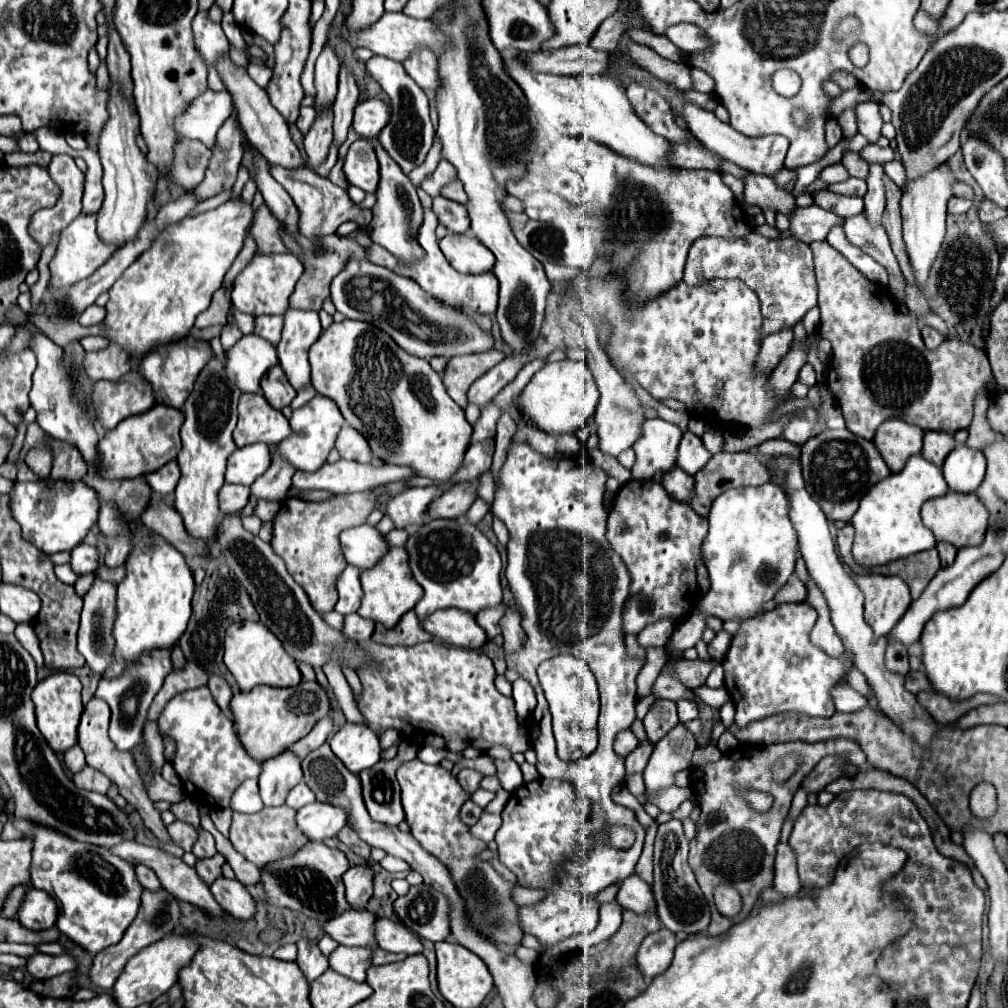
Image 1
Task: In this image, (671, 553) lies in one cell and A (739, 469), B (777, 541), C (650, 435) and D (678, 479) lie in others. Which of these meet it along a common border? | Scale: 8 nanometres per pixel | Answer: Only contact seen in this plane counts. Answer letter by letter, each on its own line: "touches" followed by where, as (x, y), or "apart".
A: touches (696, 512)
B: touches (704, 537)
C: touches (641, 480)
D: touches (671, 496)

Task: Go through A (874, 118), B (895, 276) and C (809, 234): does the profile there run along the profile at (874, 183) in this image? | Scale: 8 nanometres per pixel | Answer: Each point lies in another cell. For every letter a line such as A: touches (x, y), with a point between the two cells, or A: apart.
A: apart
B: touches (870, 223)
C: apart

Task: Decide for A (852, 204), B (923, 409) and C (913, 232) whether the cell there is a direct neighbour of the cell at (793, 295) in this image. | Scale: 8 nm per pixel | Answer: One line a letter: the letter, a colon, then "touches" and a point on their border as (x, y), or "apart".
A: apart
B: touches (814, 273)
C: apart

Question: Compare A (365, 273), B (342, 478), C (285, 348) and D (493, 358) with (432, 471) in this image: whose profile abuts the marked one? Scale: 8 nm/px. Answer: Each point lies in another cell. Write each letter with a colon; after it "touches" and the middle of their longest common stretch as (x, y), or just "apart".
A: touches (389, 335)
B: touches (402, 467)
C: touches (308, 359)
D: touches (449, 394)

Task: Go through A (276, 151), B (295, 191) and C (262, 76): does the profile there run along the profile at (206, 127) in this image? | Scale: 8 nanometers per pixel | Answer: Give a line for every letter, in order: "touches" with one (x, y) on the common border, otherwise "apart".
A: touches (231, 98)
B: apart
C: apart

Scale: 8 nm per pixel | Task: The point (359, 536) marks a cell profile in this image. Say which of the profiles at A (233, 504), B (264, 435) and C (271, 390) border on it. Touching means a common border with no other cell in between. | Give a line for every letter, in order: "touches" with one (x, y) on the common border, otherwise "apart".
A: apart
B: apart
C: apart

